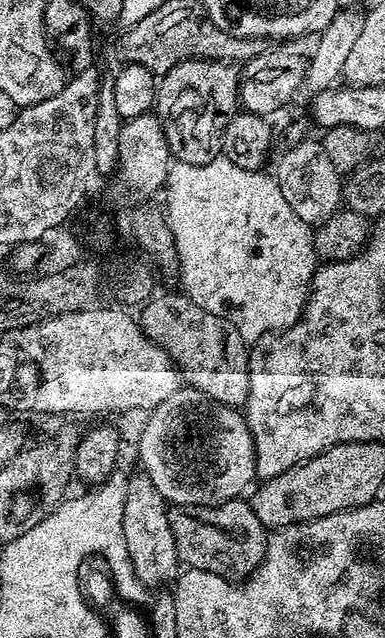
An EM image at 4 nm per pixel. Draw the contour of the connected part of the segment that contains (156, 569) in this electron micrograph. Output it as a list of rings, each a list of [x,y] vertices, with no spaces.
[[[136,472],[136,475],[133,473],[128,479],[128,491],[126,492],[126,508],[122,508],[122,536],[126,536],[126,552],[130,556],[130,564],[134,568],[134,572],[138,576],[138,580],[145,588],[153,588],[152,586],[160,586],[156,588],[164,588],[164,586],[173,581],[177,577],[178,571],[181,569],[182,563],[178,552],[174,548],[174,532],[170,532],[170,520],[168,519],[168,511],[170,509],[169,503],[164,501],[162,492],[158,492],[158,488],[154,488],[154,484],[150,479],[145,476],[143,472]]]

